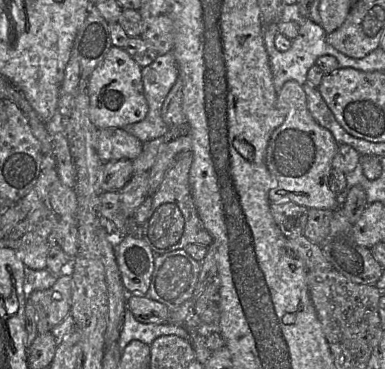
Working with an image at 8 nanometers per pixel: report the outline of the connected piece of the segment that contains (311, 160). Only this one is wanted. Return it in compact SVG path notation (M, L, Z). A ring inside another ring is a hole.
M294 80L287 81L277 95L275 106L286 110L286 118L273 131L266 149L266 165L275 178L275 185L268 193L270 203L292 201L308 209L323 210L341 207L328 186L332 160L339 145L332 133L312 117L303 87Z

